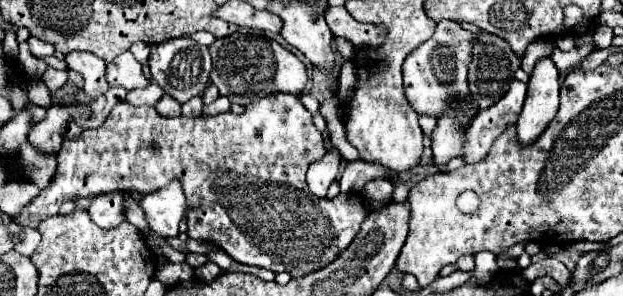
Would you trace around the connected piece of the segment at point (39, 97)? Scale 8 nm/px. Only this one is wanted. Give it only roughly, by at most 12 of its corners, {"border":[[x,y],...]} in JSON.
{"border":[[34,81],[30,85],[30,103],[44,109],[52,105],[48,87]]}

